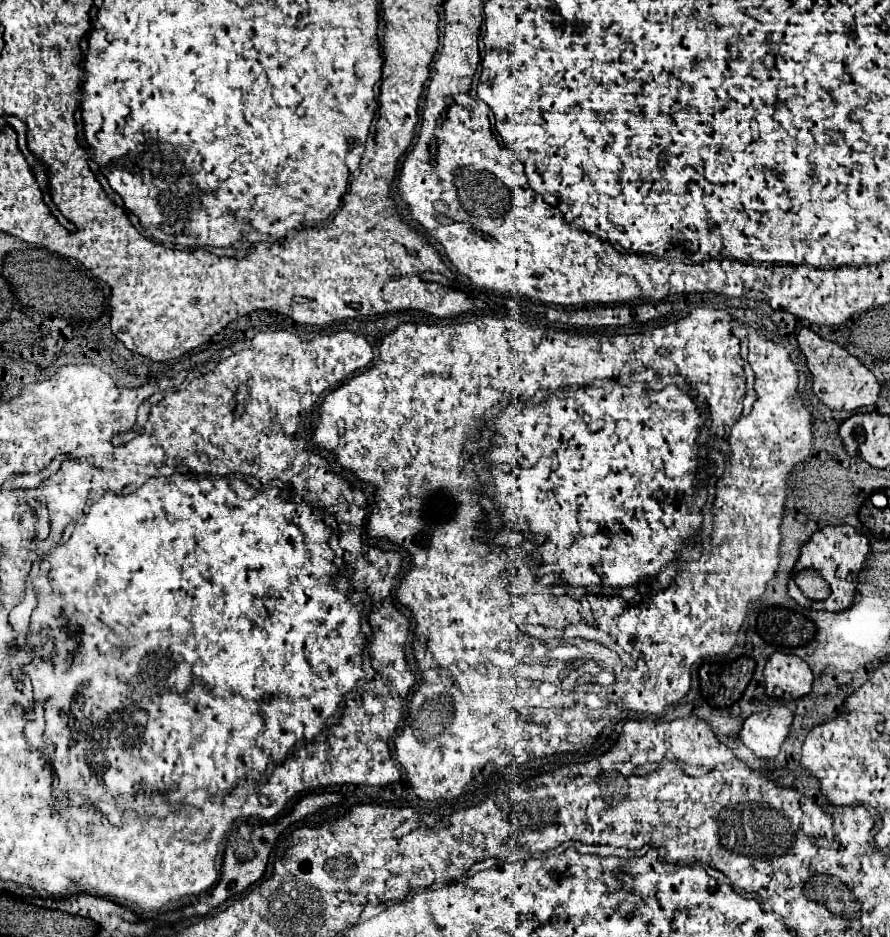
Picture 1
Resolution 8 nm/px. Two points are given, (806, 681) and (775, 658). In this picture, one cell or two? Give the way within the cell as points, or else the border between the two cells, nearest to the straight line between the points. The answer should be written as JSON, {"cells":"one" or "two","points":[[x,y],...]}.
{"cells":"one","points":[[794,661]]}

